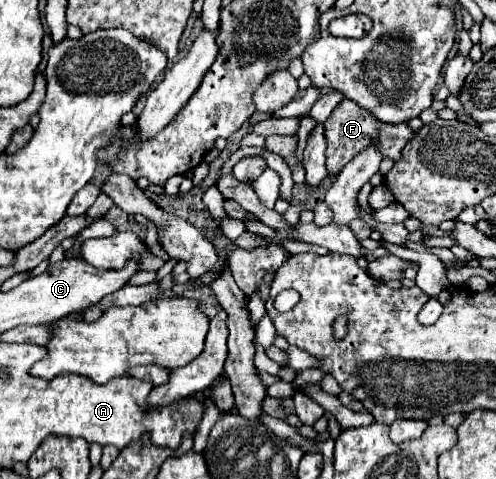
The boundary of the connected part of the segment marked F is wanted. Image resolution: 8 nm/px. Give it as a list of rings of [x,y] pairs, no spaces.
[[[342,99],[334,107],[334,111],[328,117],[328,121],[324,123],[324,127],[326,127],[326,139],[328,139],[326,167],[328,167],[330,175],[340,173],[340,169],[348,161],[352,161],[352,157],[356,157],[360,151],[364,151],[368,145],[372,145],[372,141],[378,143],[378,149],[380,149],[382,157],[398,161],[400,159],[400,151],[404,149],[408,139],[412,139],[412,135],[414,135],[414,131],[406,123],[398,123],[398,125],[382,123],[372,113],[368,113],[368,109],[356,105],[356,101],[352,101],[352,99]]]

